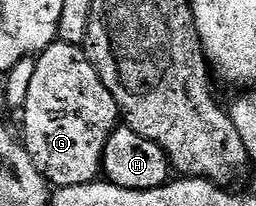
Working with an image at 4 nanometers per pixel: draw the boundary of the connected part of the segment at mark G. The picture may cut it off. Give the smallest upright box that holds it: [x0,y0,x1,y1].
[23,40,119,187]

